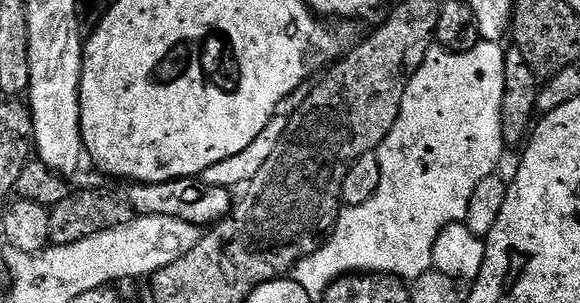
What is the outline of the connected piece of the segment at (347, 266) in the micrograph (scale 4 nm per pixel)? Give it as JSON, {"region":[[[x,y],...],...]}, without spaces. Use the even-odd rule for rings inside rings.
{"region":[[[478,42],[474,48],[467,50],[466,52],[448,52],[445,48],[440,46],[430,47],[429,51],[425,53],[423,62],[418,68],[413,69],[407,83],[405,86],[405,93],[401,99],[401,109],[399,110],[395,122],[391,126],[391,130],[387,134],[387,138],[383,143],[381,143],[380,148],[377,149],[377,161],[379,162],[379,190],[371,198],[367,198],[367,202],[363,202],[359,206],[354,208],[342,207],[340,214],[337,216],[337,225],[333,227],[332,232],[329,234],[329,239],[327,241],[327,252],[329,248],[329,280],[336,282],[346,274],[376,274],[381,278],[396,278],[401,282],[412,282],[419,279],[423,273],[430,271],[433,268],[432,252],[435,246],[436,239],[439,238],[440,232],[444,230],[445,227],[451,226],[452,224],[462,223],[467,218],[467,206],[471,206],[471,194],[475,194],[475,186],[479,186],[479,182],[483,182],[483,178],[494,175],[498,171],[497,163],[501,160],[501,155],[507,151],[507,145],[505,143],[505,135],[501,129],[501,107],[503,106],[503,90],[505,89],[505,54],[506,49],[502,47],[500,43],[497,42]]]}

